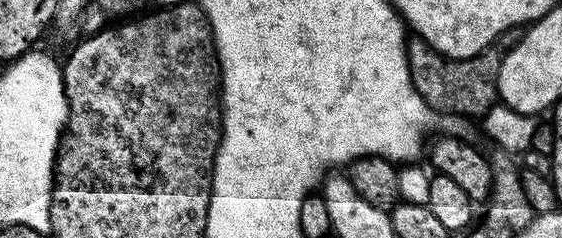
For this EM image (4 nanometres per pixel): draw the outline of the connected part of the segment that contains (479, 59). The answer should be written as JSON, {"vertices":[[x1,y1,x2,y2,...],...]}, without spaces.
{"vertices":[[412,35,407,38,408,70,414,87,433,111,444,113,477,113,483,115,497,100,496,80,500,70,501,50,483,49,473,57,447,57,429,47,424,40]]}

